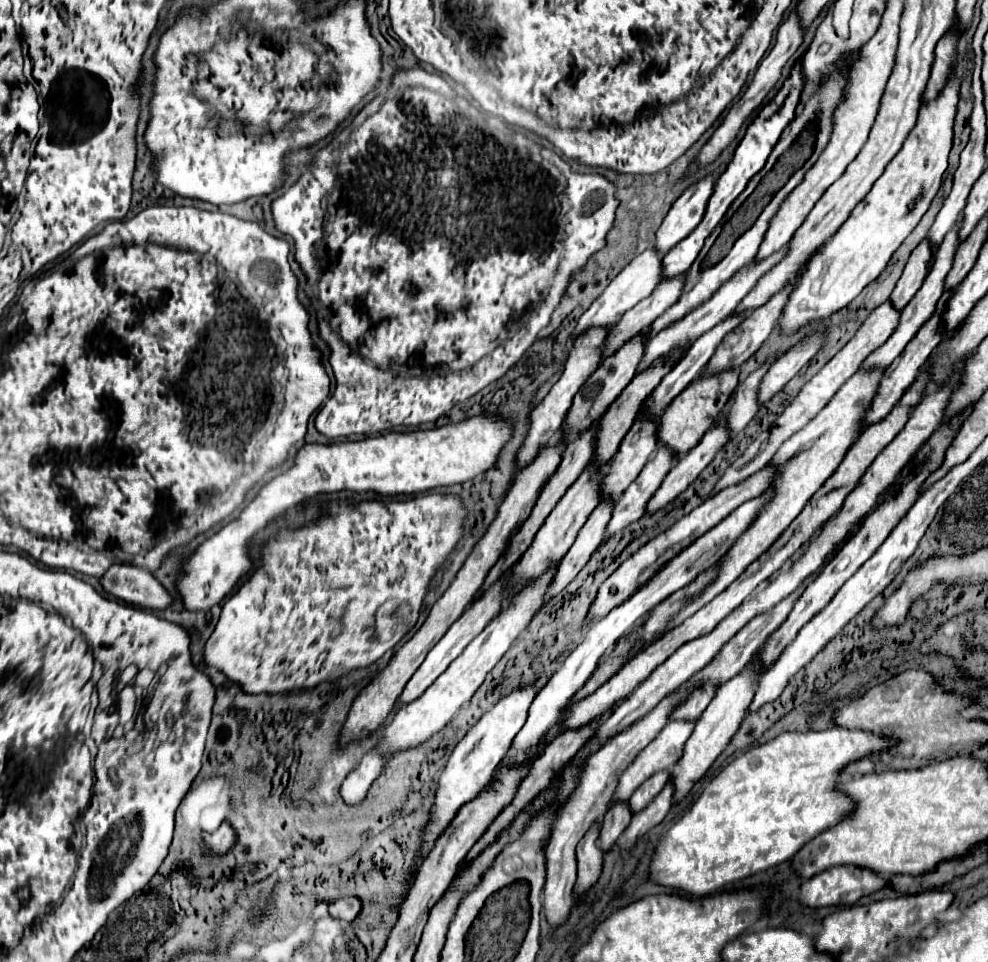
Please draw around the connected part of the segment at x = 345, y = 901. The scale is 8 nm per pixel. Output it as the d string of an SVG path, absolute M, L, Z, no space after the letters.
M343 897L329 905L329 913L345 923L355 921L355 917L359 917L361 911L363 911L363 901L359 897Z

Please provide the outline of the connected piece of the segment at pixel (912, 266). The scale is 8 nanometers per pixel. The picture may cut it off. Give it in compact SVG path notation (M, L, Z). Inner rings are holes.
M927 241L919 243L915 247L915 251L911 253L911 257L909 257L909 261L905 265L905 271L903 271L901 279L897 281L897 287L895 287L895 291L891 293L891 299L889 299L891 305L895 305L895 309L903 311L907 301L911 301L911 297L923 285L929 257L931 257L931 251L929 251L929 243Z

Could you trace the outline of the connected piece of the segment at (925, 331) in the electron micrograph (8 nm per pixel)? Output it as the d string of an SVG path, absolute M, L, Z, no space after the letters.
M951 291L943 293L943 297L937 303L937 313L931 317L931 321L927 321L921 327L921 331L909 341L909 345L905 347L905 351L883 373L883 385L879 385L879 397L875 397L875 401L871 401L871 413L867 413L867 425L875 425L875 421L883 421L883 417L887 417L887 413L891 413L891 405L895 405L895 401L899 401L899 397L903 397L903 389L907 389L907 385L911 385L911 379L915 379L915 373L919 373L919 369L925 365L927 357L933 353L933 349L943 339L943 335L939 333L939 325L941 325L943 307L945 307L945 303L947 303L949 297L951 297Z

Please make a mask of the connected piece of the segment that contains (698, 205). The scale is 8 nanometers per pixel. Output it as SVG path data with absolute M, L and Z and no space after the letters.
M717 175L699 179L673 203L671 211L667 213L667 217L663 219L657 231L657 239L653 245L661 255L669 253L681 239L685 239L701 223L707 199L713 193L715 181L717 181Z

